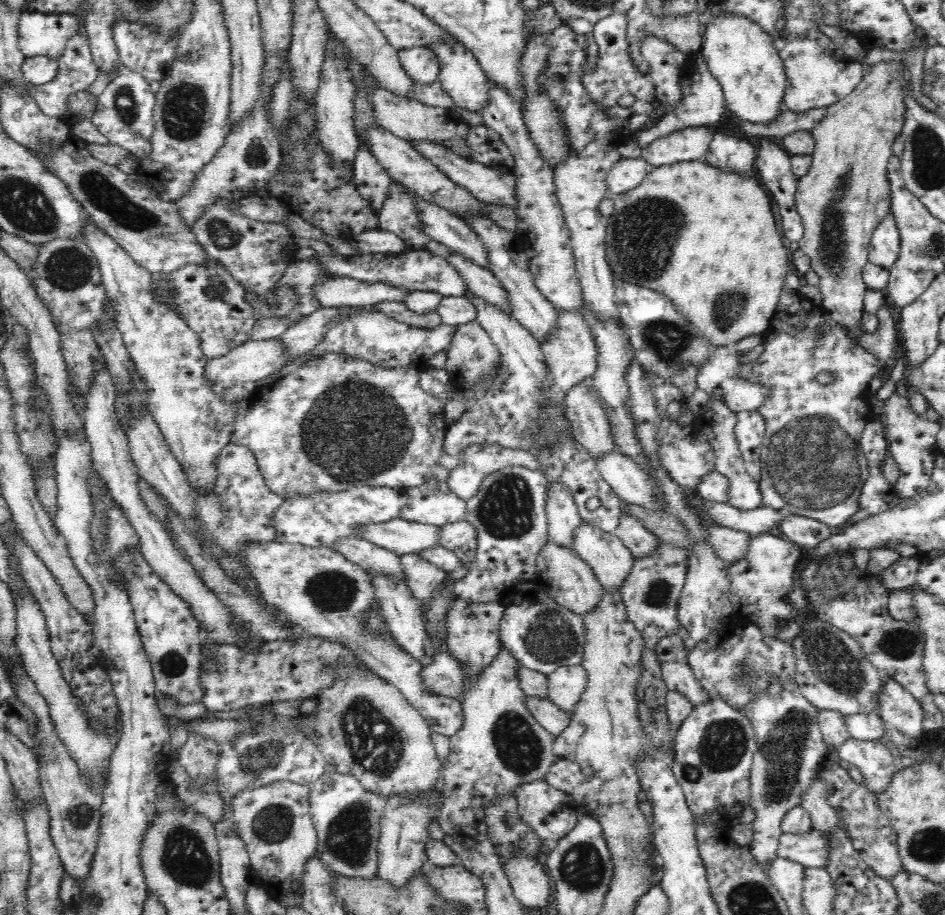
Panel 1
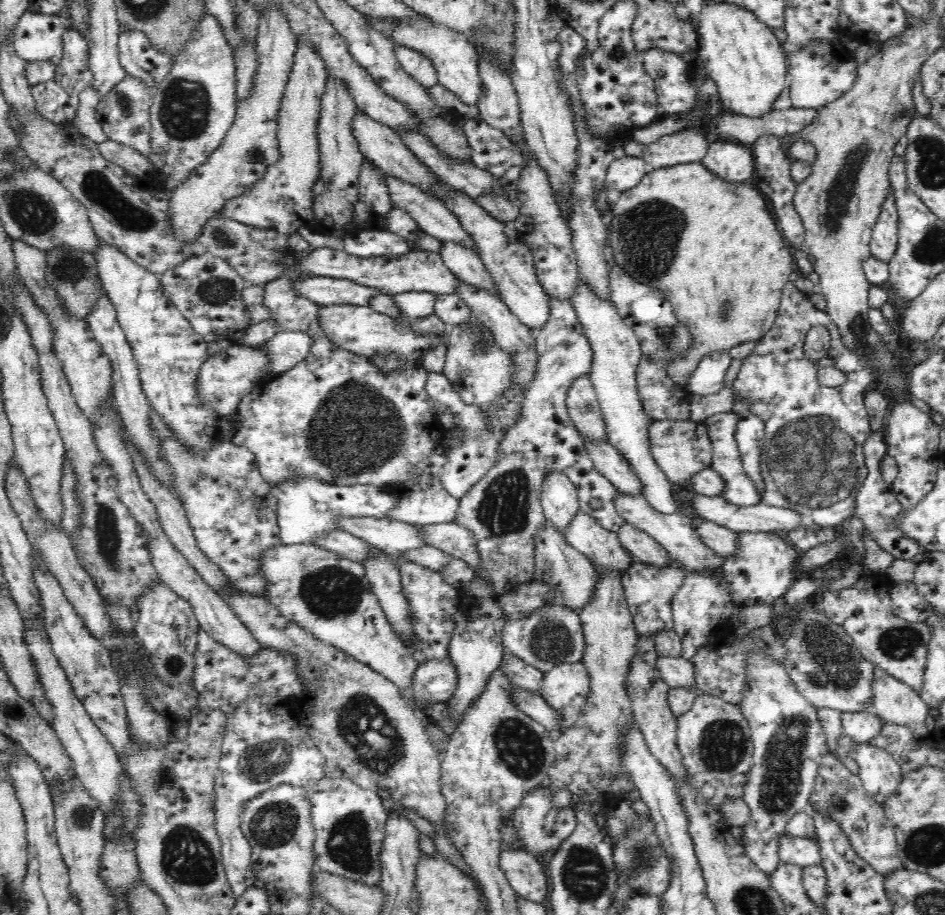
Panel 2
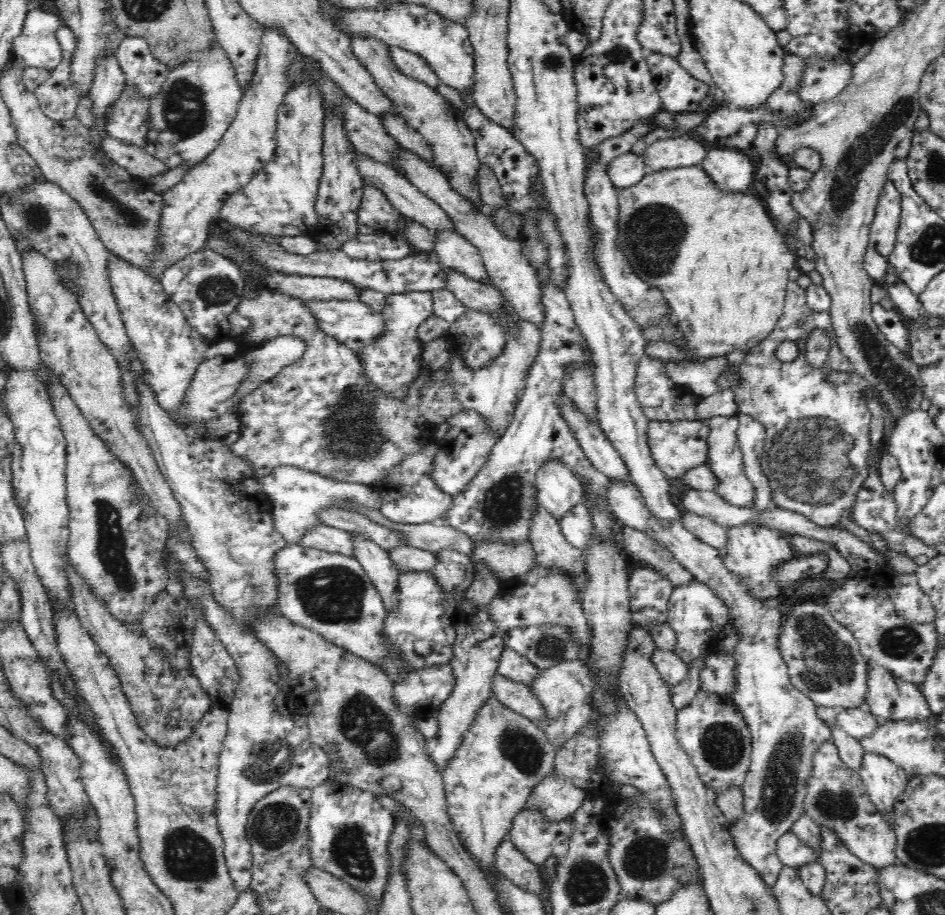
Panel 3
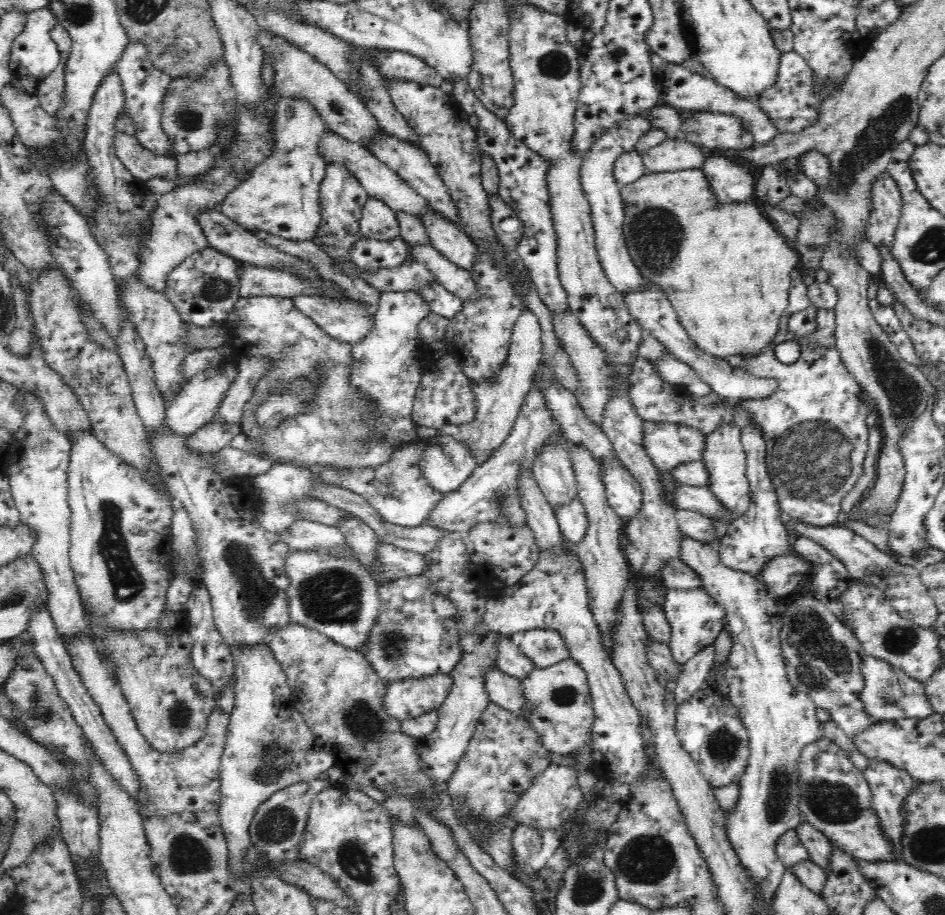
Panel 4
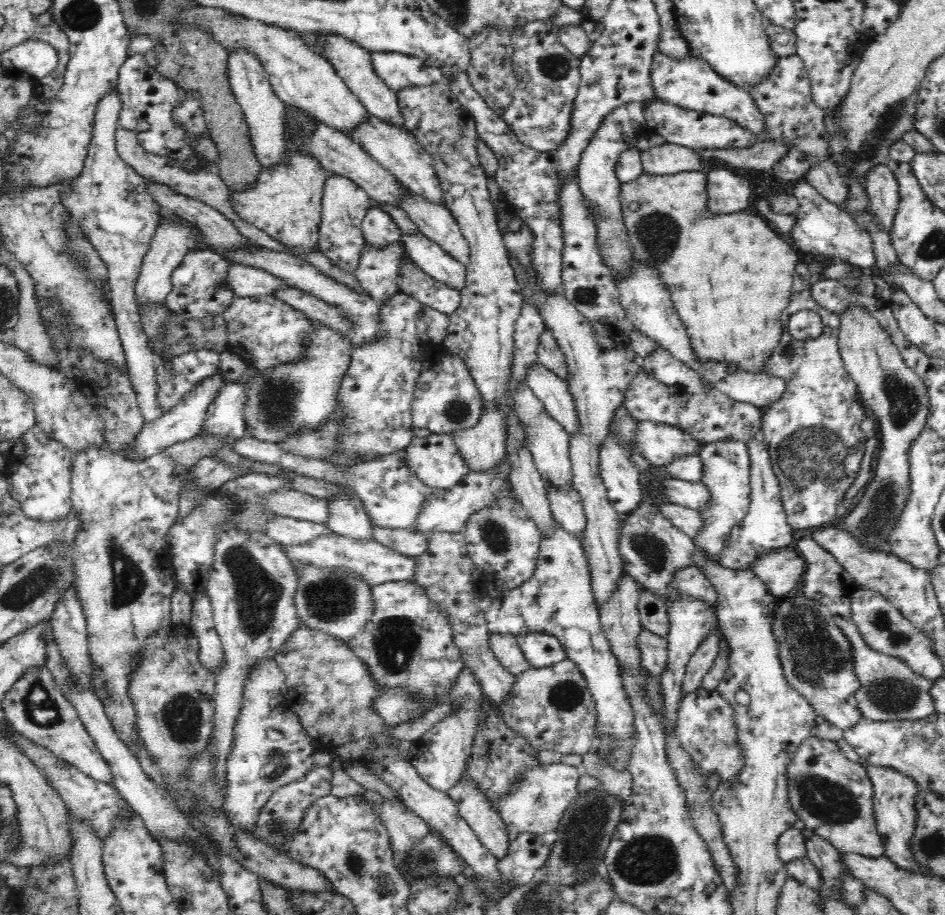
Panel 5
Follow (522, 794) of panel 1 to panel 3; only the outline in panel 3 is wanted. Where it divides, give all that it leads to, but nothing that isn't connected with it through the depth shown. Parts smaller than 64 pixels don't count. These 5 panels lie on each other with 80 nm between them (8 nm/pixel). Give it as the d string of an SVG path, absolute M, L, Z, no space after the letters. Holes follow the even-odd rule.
M522 809L508 834L511 841L534 865L540 866L573 833L573 820L545 820L540 809Z

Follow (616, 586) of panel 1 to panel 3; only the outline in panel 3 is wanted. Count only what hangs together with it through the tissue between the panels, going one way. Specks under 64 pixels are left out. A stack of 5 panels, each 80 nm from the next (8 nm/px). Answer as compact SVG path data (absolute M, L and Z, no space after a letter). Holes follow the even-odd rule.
M582 502L568 510L568 514L559 520L559 523L563 535L572 546L582 550L594 542L592 515Z

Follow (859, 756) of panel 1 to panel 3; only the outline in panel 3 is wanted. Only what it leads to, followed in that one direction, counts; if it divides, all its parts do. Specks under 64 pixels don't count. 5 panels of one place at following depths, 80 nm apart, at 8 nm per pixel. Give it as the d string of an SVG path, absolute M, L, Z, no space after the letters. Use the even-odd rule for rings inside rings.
M865 752L863 759L859 773L869 797L878 811L889 818L889 823L894 826L893 804L896 797L906 790L909 774L880 754Z

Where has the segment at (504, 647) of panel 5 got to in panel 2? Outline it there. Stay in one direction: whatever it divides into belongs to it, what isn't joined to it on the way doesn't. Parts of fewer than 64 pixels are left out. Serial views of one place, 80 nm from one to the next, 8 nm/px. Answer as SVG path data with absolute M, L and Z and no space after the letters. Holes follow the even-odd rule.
M504 648L502 671L504 671L504 675L510 677L510 682L516 687L534 694L539 694L544 673L538 670L538 668L526 664L526 662L514 656L506 648Z

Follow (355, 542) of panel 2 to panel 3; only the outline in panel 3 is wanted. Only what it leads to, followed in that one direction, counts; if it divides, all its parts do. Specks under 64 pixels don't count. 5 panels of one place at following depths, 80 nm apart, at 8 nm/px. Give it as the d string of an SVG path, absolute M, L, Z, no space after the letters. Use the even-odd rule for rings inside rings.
M324 524L312 526L308 532L304 532L304 536L296 543L308 548L325 550L329 553L355 557L352 535L346 530Z

